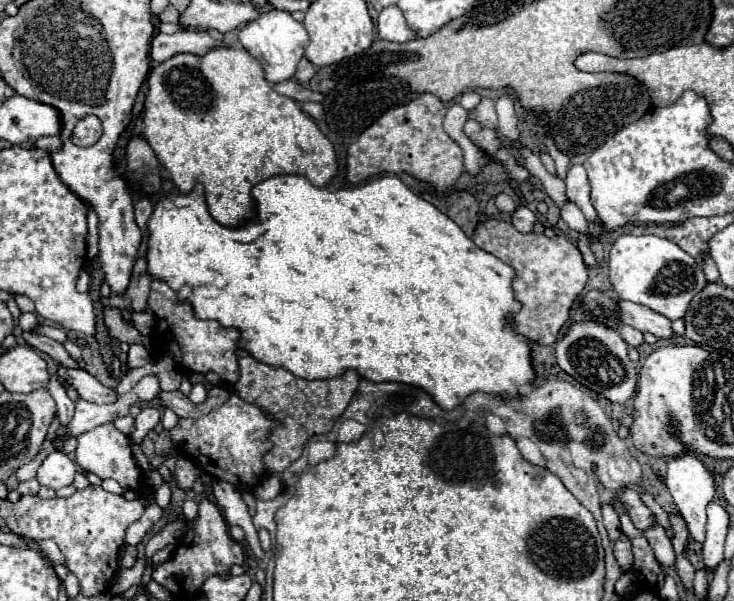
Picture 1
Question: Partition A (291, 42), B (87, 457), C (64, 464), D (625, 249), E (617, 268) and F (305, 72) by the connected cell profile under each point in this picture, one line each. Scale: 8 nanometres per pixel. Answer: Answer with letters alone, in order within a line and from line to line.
A
B
C
D E
F

